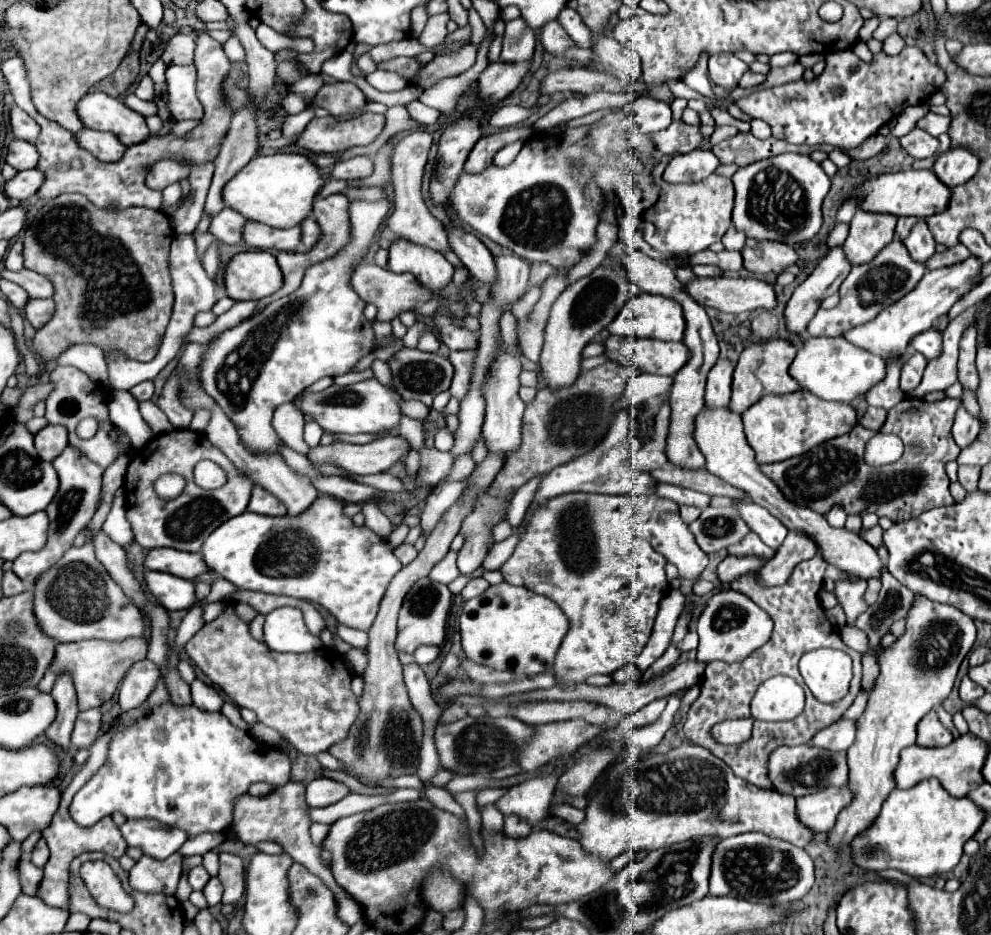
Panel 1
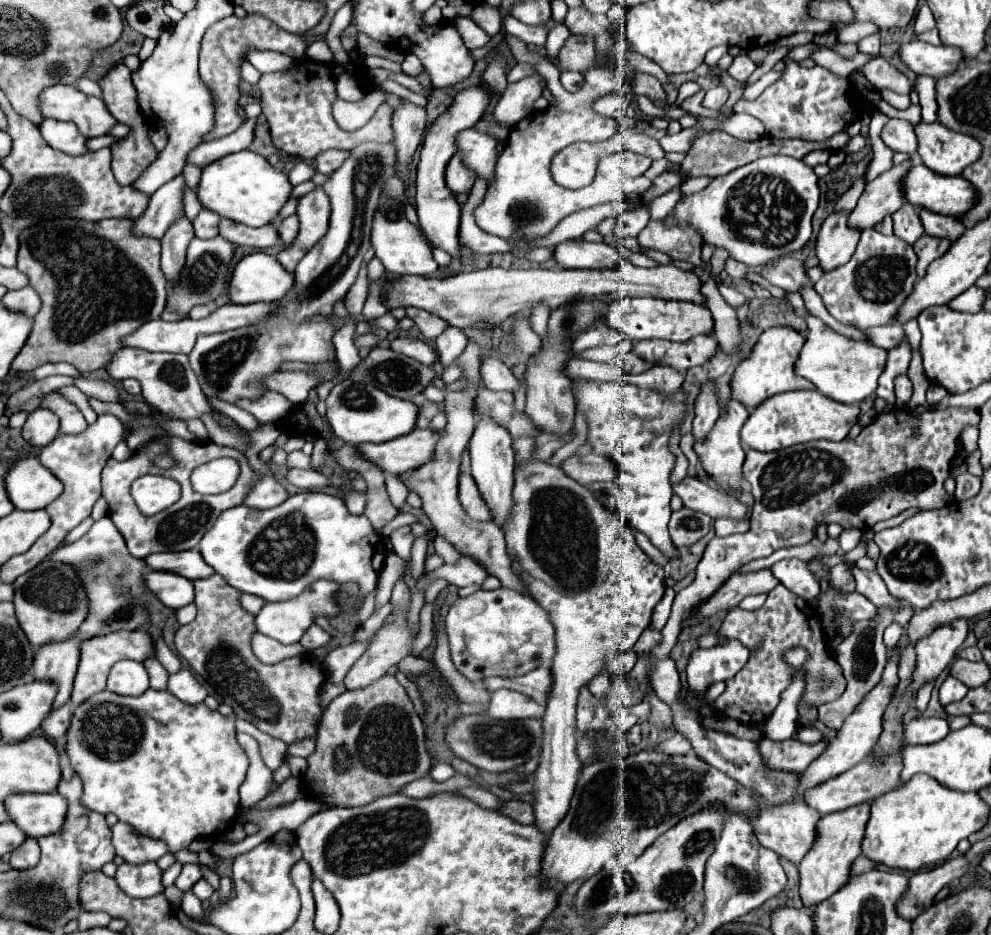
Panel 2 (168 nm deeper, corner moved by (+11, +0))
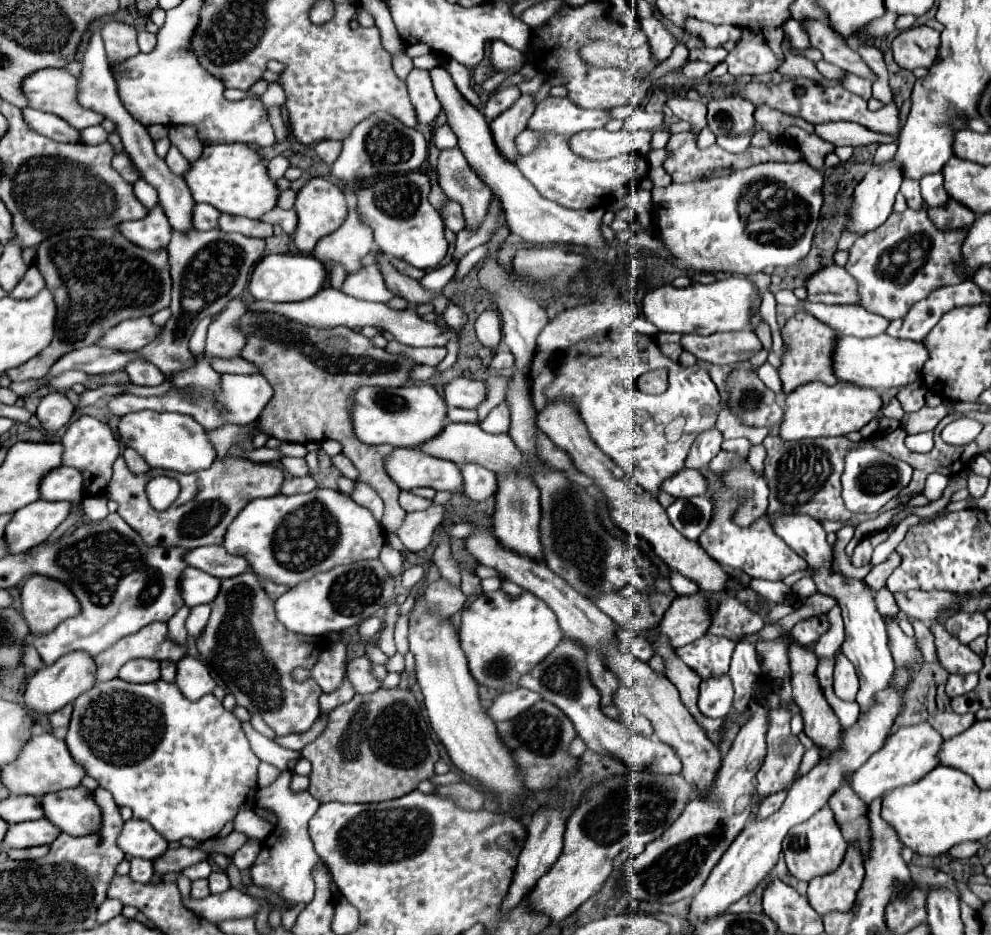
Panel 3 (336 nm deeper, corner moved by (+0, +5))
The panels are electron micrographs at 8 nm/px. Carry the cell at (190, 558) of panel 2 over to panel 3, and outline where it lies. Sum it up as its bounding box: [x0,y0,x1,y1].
[186,546,250,576]

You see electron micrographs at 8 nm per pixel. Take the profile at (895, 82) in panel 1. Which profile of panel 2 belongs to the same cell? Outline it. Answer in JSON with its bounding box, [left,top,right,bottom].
[735,61,863,141]

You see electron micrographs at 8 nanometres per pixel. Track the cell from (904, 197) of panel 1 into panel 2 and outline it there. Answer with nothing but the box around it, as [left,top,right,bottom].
[901,163,975,215]

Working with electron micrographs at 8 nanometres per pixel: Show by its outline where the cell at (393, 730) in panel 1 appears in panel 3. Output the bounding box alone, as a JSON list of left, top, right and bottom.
[302,688,438,802]

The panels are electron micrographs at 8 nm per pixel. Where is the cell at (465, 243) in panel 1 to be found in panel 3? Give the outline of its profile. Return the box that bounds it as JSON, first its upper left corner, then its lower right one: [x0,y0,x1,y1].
[440,200,464,232]

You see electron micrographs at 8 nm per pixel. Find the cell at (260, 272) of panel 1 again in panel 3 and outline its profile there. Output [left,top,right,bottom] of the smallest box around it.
[250,254,326,302]

